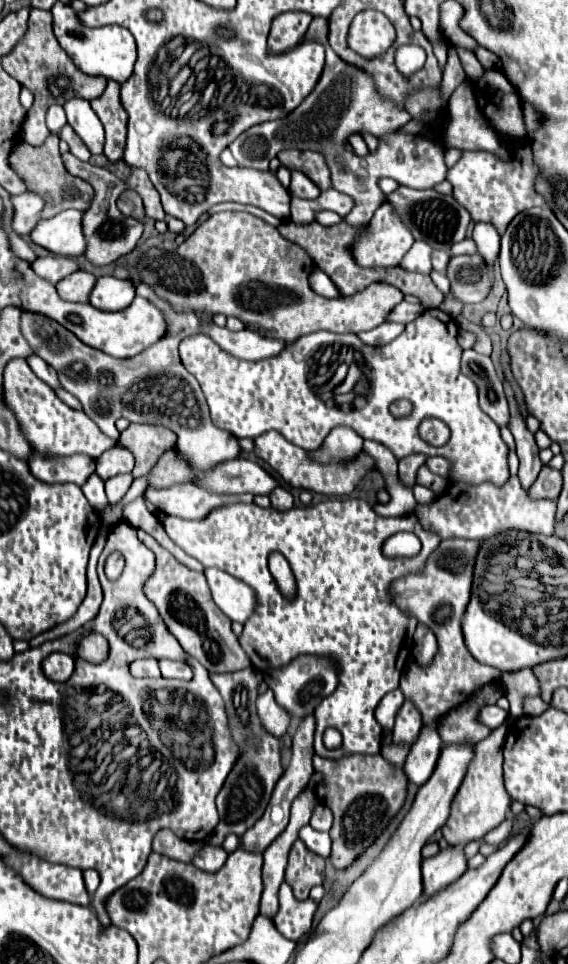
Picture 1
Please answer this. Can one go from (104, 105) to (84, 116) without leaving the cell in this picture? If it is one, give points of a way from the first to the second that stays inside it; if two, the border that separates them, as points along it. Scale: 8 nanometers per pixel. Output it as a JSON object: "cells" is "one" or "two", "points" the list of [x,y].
{"cells":"two","points":[[90,101],[90,105],[93,109],[93,112],[95,112],[95,114],[99,117],[99,120],[101,120],[104,126],[104,153]]}

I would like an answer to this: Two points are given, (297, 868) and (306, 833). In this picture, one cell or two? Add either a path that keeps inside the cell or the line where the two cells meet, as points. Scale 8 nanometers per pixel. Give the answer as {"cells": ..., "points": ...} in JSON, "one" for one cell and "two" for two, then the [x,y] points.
{"cells":"two","points":[[298,839],[301,839],[307,845],[307,848],[310,848],[313,852],[326,859]]}

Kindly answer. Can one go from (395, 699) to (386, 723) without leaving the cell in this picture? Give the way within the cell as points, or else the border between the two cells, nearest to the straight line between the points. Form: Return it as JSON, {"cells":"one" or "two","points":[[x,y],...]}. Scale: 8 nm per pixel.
{"cells":"one","points":[[387,711]]}

